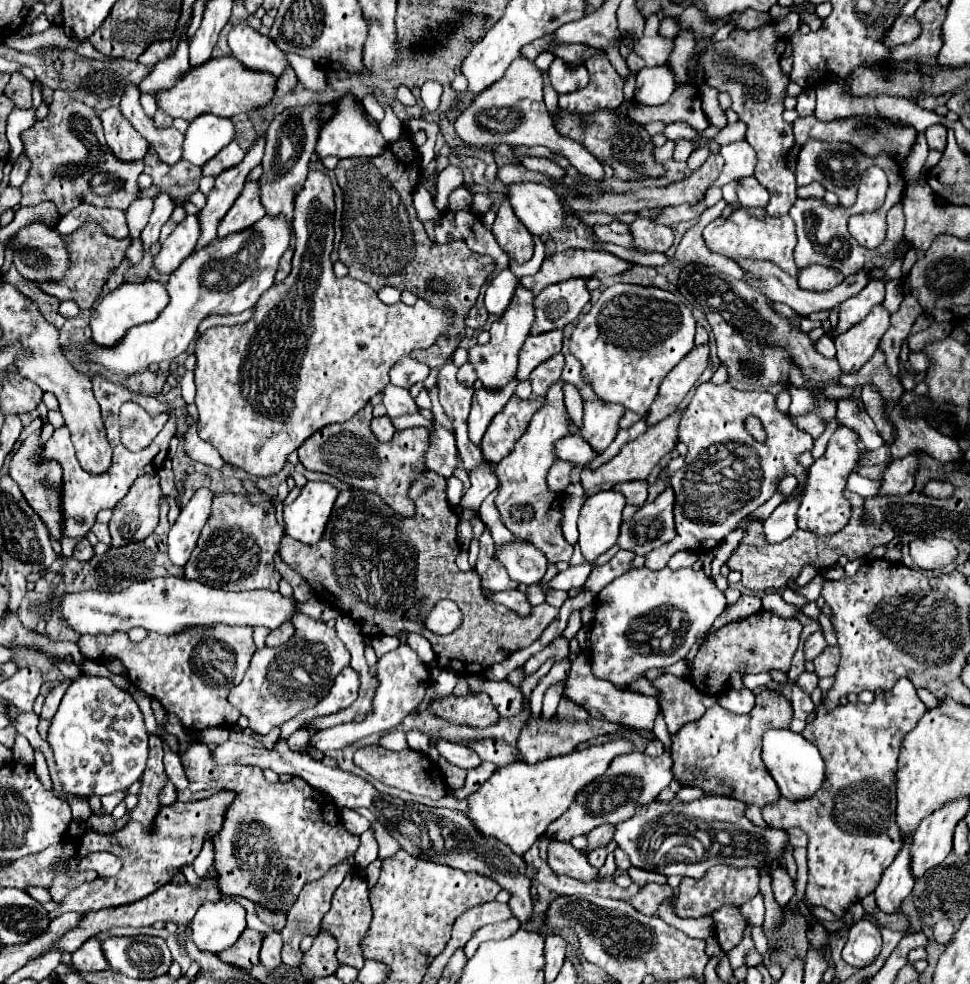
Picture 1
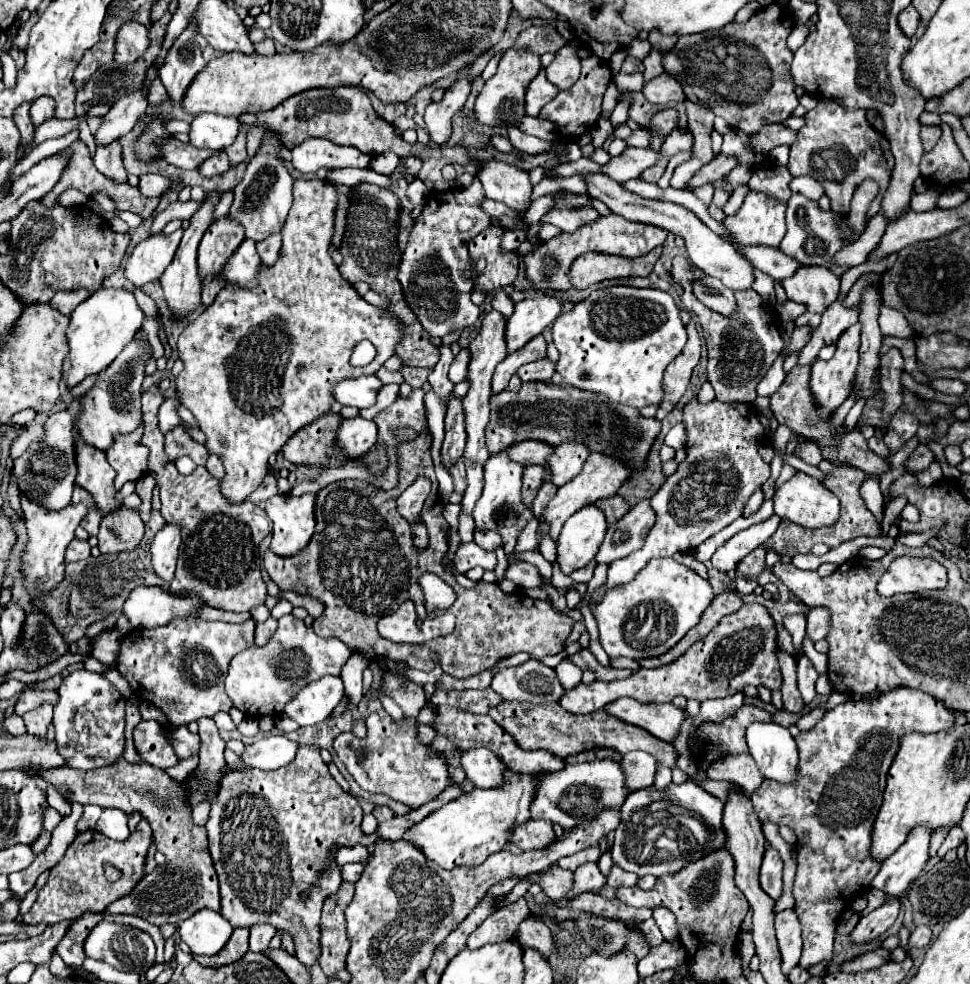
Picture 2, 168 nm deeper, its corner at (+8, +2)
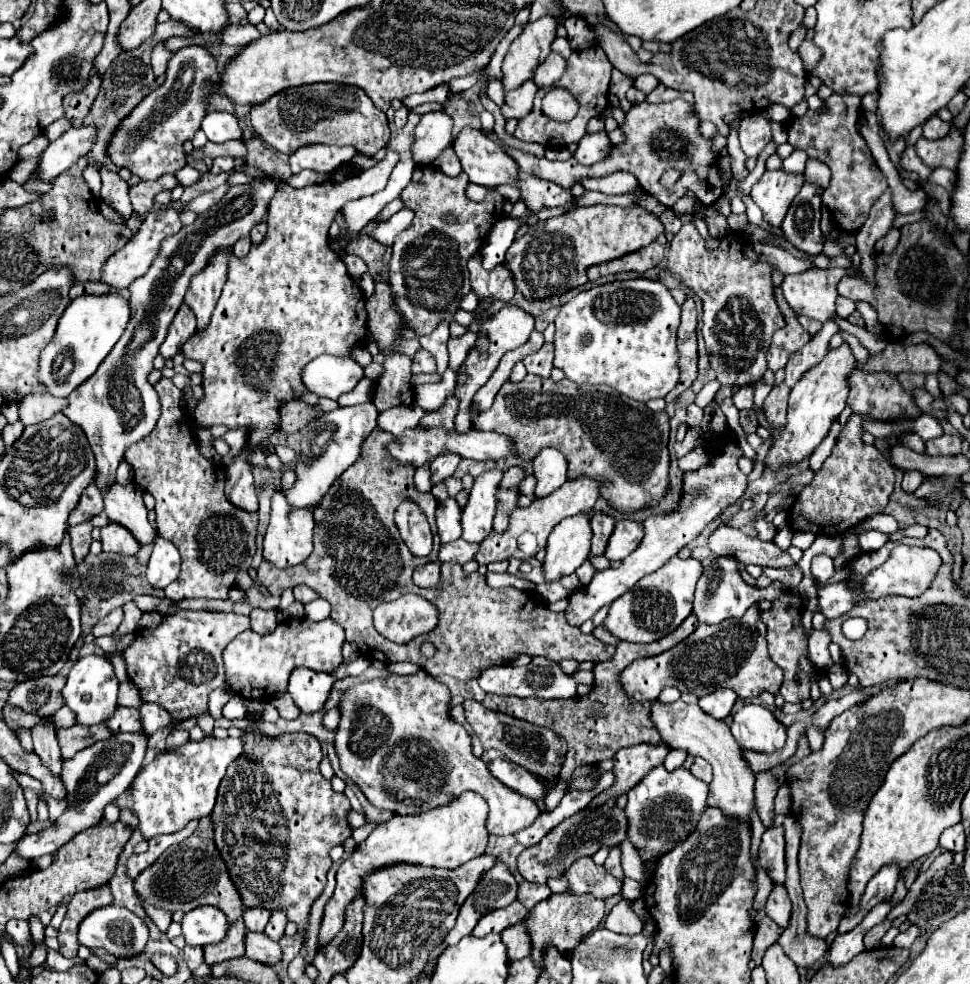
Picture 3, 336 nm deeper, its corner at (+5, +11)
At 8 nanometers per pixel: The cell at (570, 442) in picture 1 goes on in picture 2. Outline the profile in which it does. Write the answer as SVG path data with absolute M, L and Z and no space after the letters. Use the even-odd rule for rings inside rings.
M523 440L507 446L503 452L507 452L509 458L513 458L515 462L521 462L523 466L529 466L529 464L545 466L547 456L553 452L553 446L545 442L535 442L535 440Z

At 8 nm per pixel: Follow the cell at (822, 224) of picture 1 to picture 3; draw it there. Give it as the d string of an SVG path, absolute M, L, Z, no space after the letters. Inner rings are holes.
M804 183L790 205L786 219L782 221L784 237L808 255L818 255L824 247L824 239L820 235L820 213L820 187Z

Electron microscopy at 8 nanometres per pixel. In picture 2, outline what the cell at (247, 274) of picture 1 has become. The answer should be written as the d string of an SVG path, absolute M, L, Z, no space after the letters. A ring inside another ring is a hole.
M243 240L239 250L231 256L231 260L225 266L225 278L227 282L235 282L245 288L257 286L257 274L259 274L261 258L255 250L253 240Z

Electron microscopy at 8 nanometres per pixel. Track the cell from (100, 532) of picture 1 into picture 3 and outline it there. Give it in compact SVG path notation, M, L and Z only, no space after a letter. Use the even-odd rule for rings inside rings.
M88 485L76 505L76 509L70 513L70 525L78 525L84 521L90 521L94 515L100 515L104 509L102 501L100 501L100 491L96 489L96 485Z

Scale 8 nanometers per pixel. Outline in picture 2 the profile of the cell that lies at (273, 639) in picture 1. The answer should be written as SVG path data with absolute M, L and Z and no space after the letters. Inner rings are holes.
M269 618L263 624L257 624L255 628L255 644L257 646L265 646L265 642L269 642L269 638L275 634L277 630L277 620Z

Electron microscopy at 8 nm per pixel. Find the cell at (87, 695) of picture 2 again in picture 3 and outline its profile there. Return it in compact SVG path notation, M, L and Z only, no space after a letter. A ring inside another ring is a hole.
M100 655L80 657L68 673L66 685L62 689L62 697L64 697L64 703L70 707L70 711L76 715L78 725L90 727L90 725L106 723L118 707L118 703L116 703L118 679L114 675L112 663L106 657L100 657Z

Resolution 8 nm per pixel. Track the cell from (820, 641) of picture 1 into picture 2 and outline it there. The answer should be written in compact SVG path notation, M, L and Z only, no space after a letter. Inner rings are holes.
M825 606L811 608L807 614L807 636L813 642L817 642L825 638L827 632L829 632L829 610L825 610Z

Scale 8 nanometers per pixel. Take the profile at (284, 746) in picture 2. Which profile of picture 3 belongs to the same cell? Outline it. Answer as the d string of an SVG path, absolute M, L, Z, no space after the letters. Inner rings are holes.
M204 737L202 741L188 741L186 745L164 751L132 781L132 793L118 797L118 807L130 807L140 823L144 839L160 833L180 831L188 821L202 819L212 813L216 803L216 791L226 775L226 767L244 753L244 739L216 739Z

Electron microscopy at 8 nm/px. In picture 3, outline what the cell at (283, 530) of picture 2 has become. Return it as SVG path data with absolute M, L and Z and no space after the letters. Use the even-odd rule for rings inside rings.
M276 491L272 495L272 513L270 525L264 535L264 559L272 561L276 567L290 567L302 563L312 553L312 535L314 535L314 519L310 507L292 509L288 499Z

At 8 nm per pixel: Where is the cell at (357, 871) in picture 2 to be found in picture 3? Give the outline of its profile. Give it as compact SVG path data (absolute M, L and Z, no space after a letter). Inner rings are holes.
M466 791L448 805L434 807L426 813L416 815L394 815L390 821L380 823L364 843L340 865L336 873L336 891L324 909L324 919L320 927L320 945L326 945L336 931L344 925L344 909L348 901L362 889L362 877L370 871L390 865L390 863L420 863L430 867L456 869L470 859L476 859L486 853L488 845L488 803L482 795Z

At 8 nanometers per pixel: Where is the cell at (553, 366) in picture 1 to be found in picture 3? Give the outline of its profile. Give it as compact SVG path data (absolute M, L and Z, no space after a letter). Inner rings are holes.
M544 343L540 351L524 357L524 365L528 369L528 373L540 375L540 377L550 377L552 365L554 363L554 345L552 343Z

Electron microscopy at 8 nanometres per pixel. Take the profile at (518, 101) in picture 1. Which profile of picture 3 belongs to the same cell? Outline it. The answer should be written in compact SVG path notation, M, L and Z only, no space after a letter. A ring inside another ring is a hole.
M540 17L528 23L524 33L510 45L502 63L504 91L514 91L524 81L534 77L536 67L548 56L552 41L556 39L556 19Z

